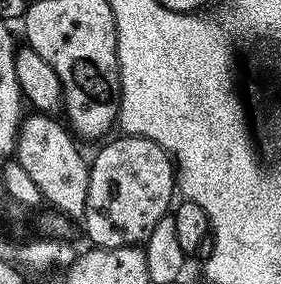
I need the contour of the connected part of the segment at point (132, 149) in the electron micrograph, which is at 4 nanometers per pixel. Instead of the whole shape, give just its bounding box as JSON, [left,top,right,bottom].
[83,136,178,249]

